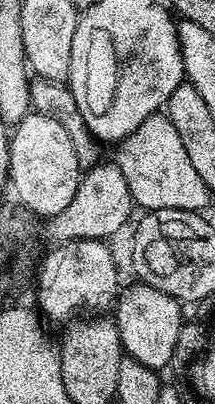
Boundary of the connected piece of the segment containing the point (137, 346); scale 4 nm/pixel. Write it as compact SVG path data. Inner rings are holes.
M136 281L134 285L128 290L126 287L120 293L113 307L113 317L119 329L124 355L133 360L141 360L145 368L166 371L166 366L170 367L175 357L177 336L185 321L184 307L178 298L169 296L149 284Z

